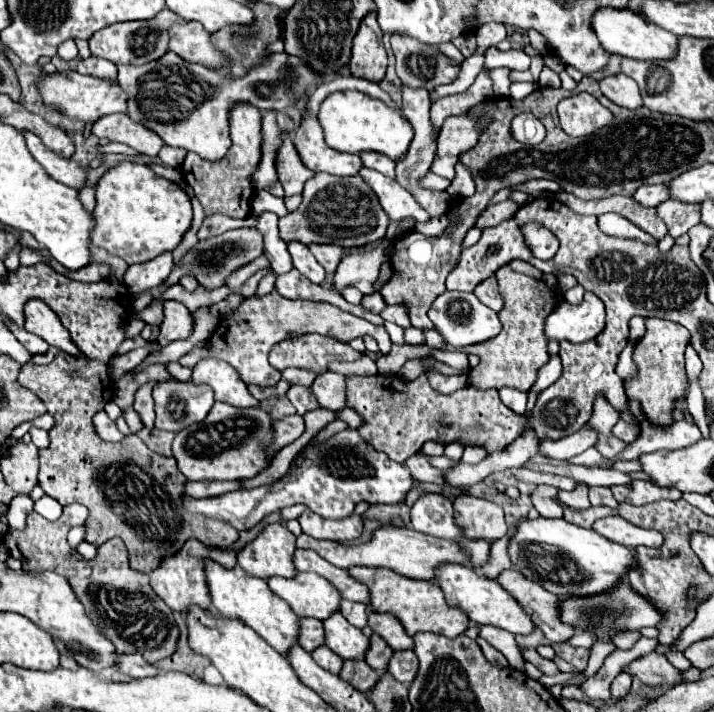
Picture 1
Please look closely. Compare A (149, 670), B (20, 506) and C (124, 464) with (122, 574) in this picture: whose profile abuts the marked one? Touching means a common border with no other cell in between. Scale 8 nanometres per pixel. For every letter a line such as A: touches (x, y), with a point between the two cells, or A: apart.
A: touches (138, 654)
B: touches (25, 523)
C: touches (127, 554)

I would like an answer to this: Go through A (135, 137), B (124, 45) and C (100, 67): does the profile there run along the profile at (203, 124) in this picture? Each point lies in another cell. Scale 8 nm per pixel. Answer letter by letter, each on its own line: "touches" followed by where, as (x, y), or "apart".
A: touches (147, 127)
B: touches (145, 62)
C: touches (117, 71)

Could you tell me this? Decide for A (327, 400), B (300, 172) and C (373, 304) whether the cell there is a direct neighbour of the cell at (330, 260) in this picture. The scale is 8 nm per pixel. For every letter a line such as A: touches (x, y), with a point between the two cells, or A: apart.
A: apart
B: apart
C: apart

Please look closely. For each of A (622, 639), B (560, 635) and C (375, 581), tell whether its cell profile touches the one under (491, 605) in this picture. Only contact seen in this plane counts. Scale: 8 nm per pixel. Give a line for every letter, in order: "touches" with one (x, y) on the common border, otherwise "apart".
A: apart
B: touches (518, 602)
C: touches (450, 603)

